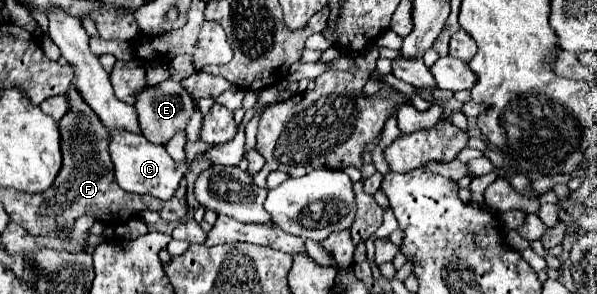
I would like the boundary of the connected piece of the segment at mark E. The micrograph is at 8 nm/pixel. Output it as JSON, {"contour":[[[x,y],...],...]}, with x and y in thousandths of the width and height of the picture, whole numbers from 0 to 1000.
{"contour":[[[281,269],[265,296],[245,296],[238,316],[231,316],[231,350],[224,364],[231,378],[241,466],[261,493],[275,493],[298,439],[312,432],[312,412],[322,391],[322,330],[305,303],[298,276]]]}

